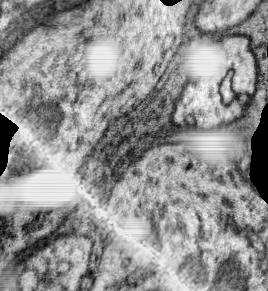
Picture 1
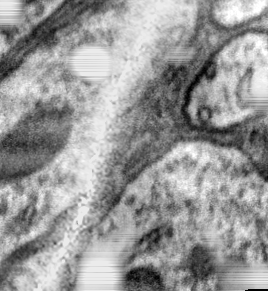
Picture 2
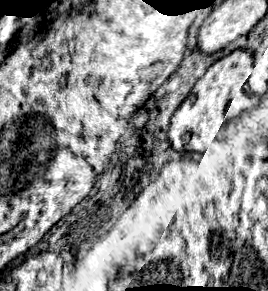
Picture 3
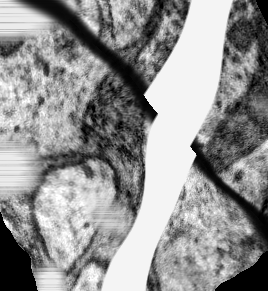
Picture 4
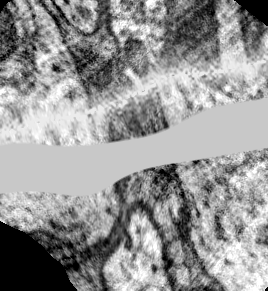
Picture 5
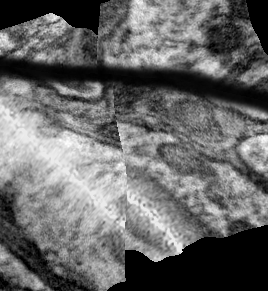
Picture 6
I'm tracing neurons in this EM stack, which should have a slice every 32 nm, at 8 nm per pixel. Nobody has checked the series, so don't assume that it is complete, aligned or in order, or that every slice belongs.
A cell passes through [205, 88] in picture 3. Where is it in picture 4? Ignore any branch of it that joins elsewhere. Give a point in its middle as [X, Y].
[68, 219]

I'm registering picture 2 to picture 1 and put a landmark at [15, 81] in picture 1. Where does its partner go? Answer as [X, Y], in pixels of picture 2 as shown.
[16, 96]

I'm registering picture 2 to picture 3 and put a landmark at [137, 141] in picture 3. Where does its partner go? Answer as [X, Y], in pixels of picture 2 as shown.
[151, 113]

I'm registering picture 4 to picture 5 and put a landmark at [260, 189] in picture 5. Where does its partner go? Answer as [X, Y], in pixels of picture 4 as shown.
[235, 213]

